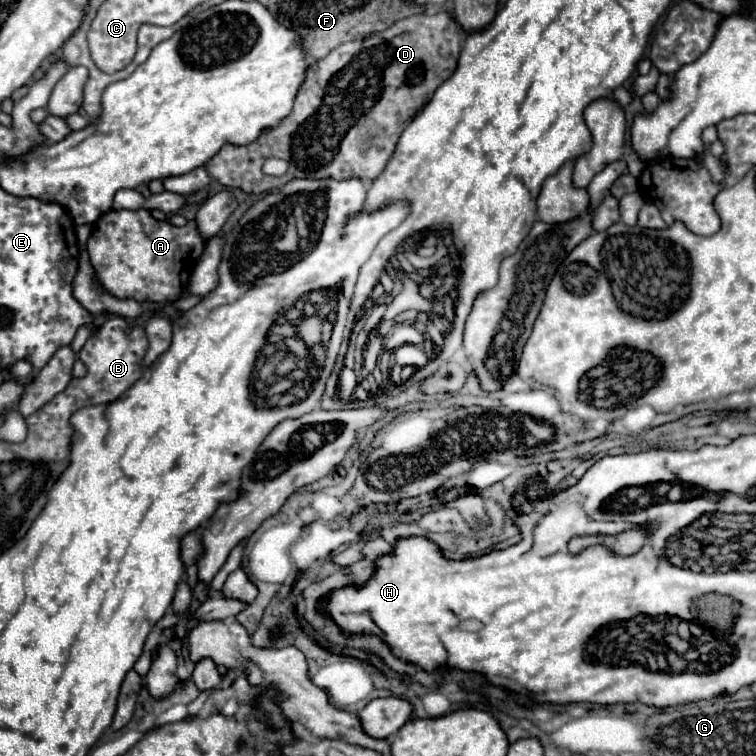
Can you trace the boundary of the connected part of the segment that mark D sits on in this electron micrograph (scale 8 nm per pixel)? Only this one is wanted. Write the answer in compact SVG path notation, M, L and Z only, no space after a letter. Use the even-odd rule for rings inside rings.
M445 11L437 15L411 15L381 33L371 33L367 37L347 41L309 67L305 83L295 97L293 111L275 129L269 129L269 139L255 141L247 147L223 145L223 149L215 157L211 157L205 167L211 177L225 187L243 189L245 193L255 195L279 191L285 183L293 179L331 177L337 181L361 179L369 183L385 169L403 129L421 111L421 107L431 101L435 89L451 77L457 67L459 49L461 35L455 29L455 21ZM271 157L289 163L285 175L273 177L263 173L263 163Z

